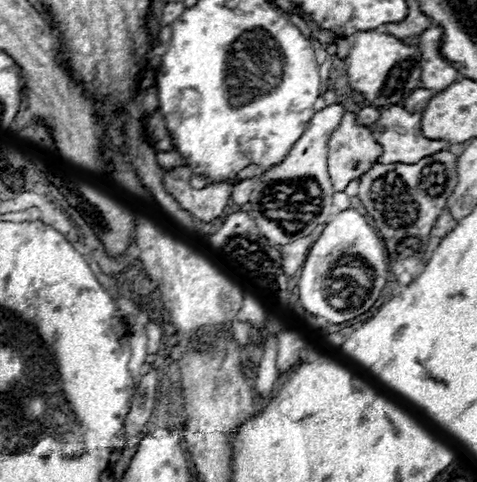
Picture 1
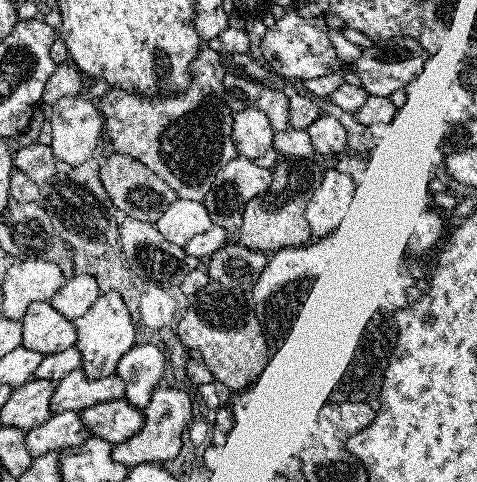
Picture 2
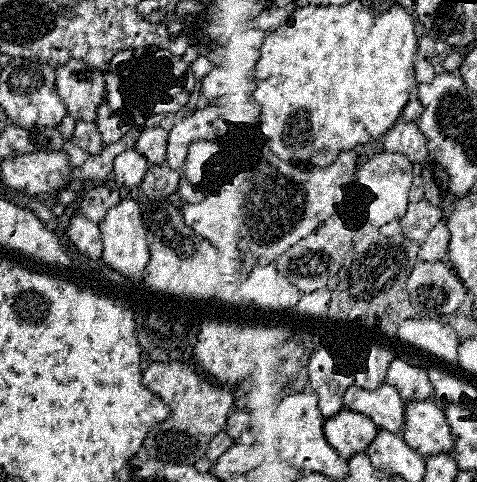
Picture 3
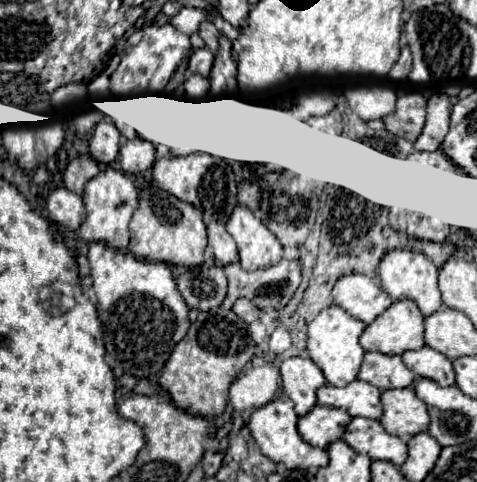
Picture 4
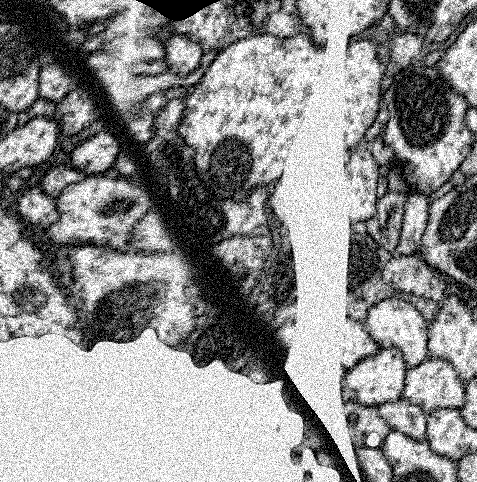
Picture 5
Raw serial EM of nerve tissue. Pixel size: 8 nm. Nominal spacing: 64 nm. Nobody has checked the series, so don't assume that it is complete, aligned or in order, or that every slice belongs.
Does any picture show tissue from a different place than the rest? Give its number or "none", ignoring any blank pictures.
1

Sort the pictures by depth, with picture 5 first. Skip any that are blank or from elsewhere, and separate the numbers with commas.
5, 4, 3, 2

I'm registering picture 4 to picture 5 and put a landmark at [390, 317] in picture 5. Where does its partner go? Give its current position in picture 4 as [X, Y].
[396, 259]

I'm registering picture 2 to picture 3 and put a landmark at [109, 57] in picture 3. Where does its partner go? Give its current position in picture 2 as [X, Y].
[364, 35]

